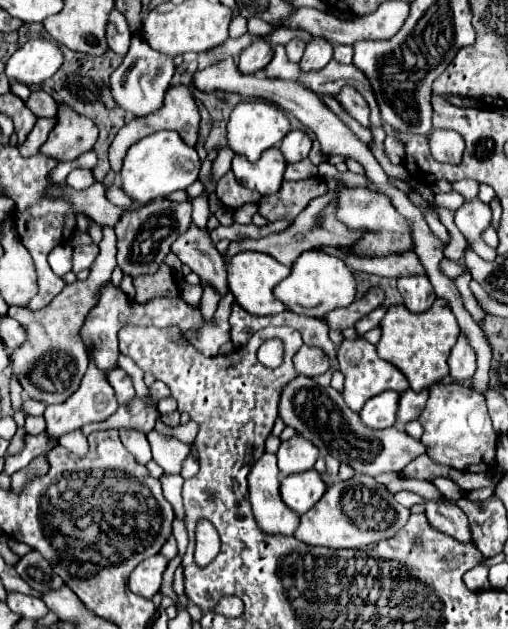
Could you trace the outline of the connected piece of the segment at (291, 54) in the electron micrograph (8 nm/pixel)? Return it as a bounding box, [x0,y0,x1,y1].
[285,39,305,63]

